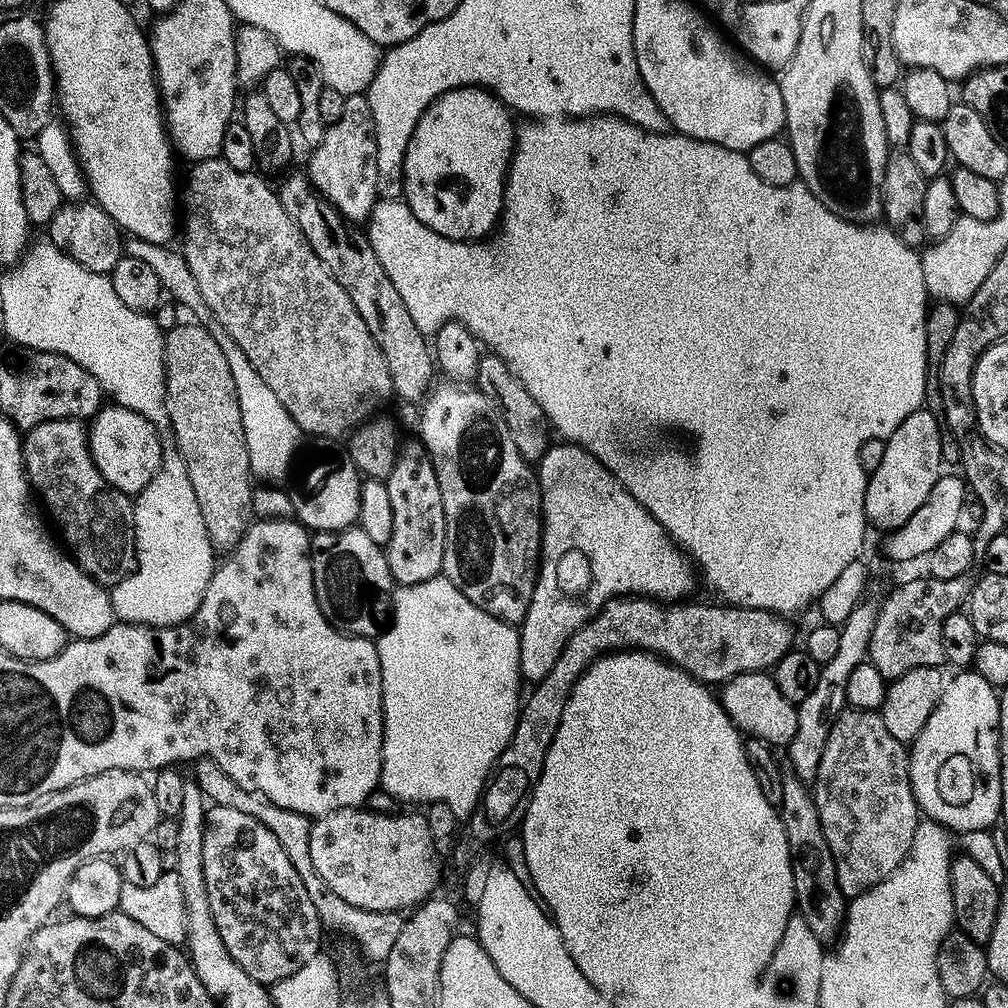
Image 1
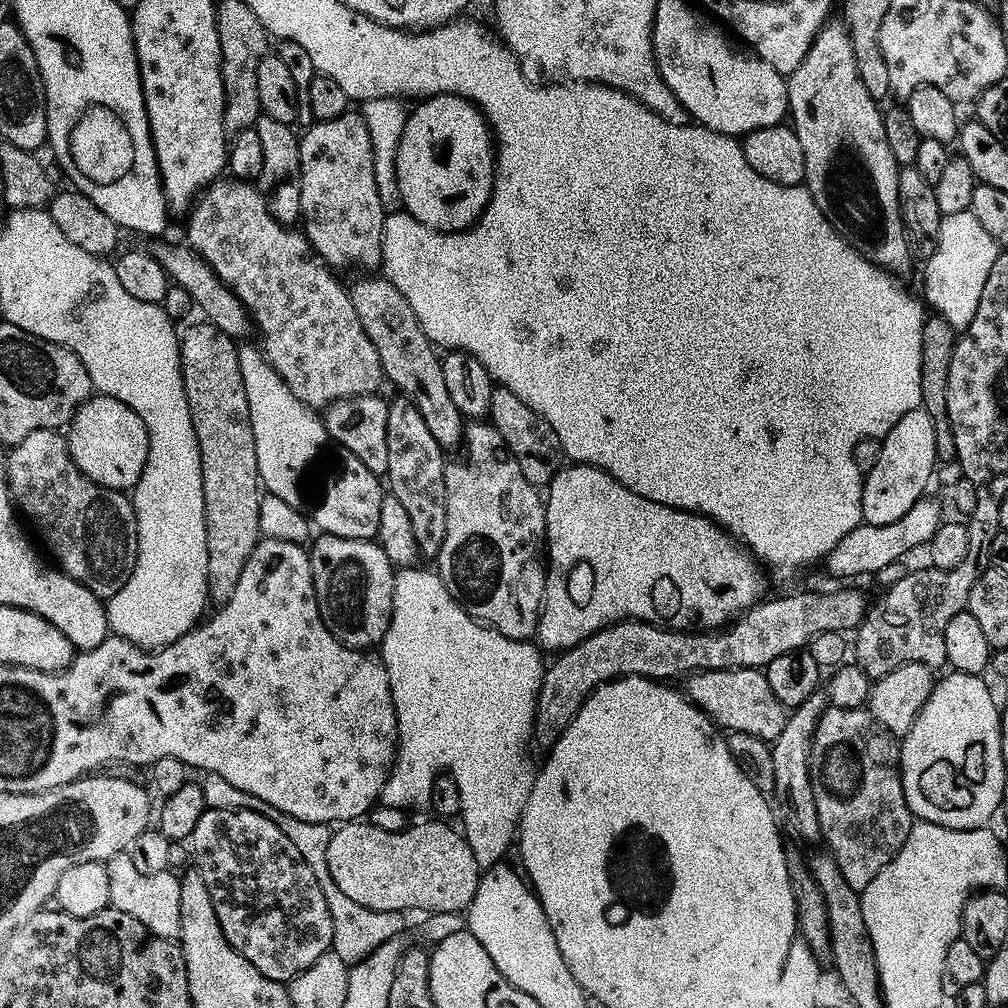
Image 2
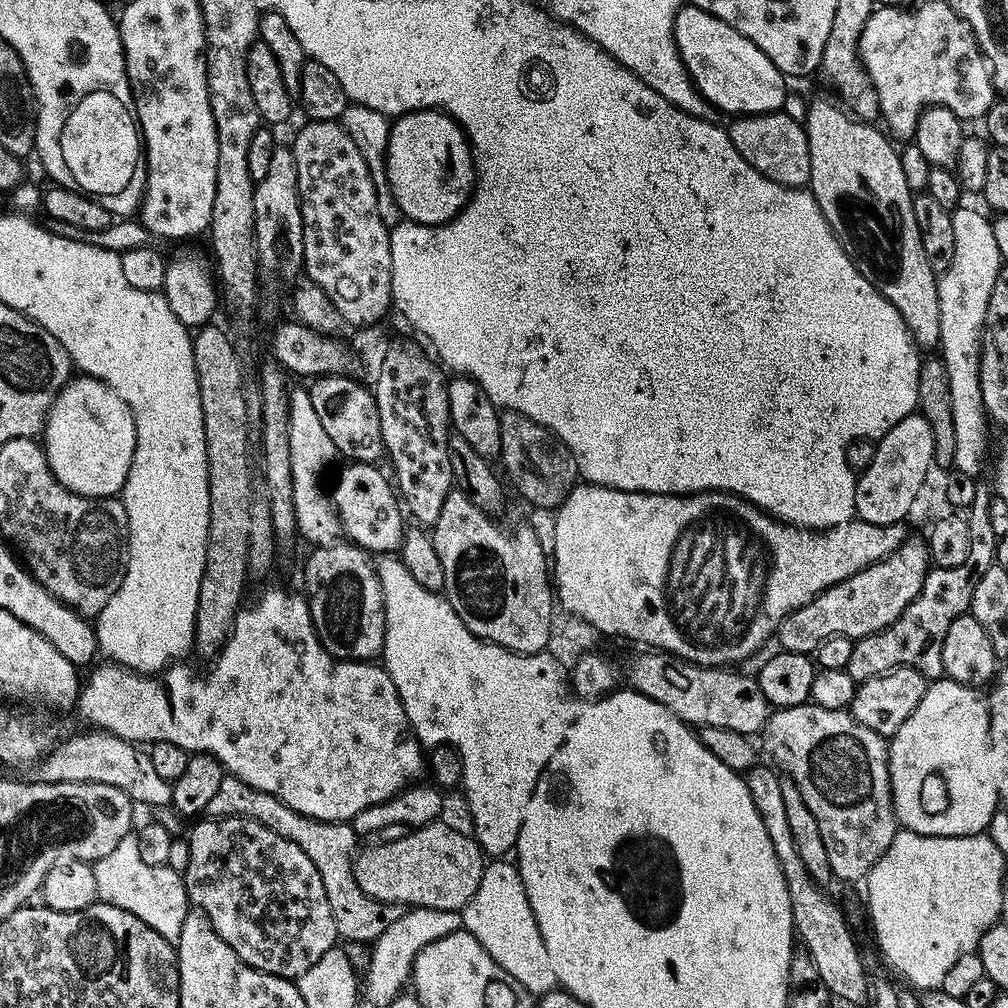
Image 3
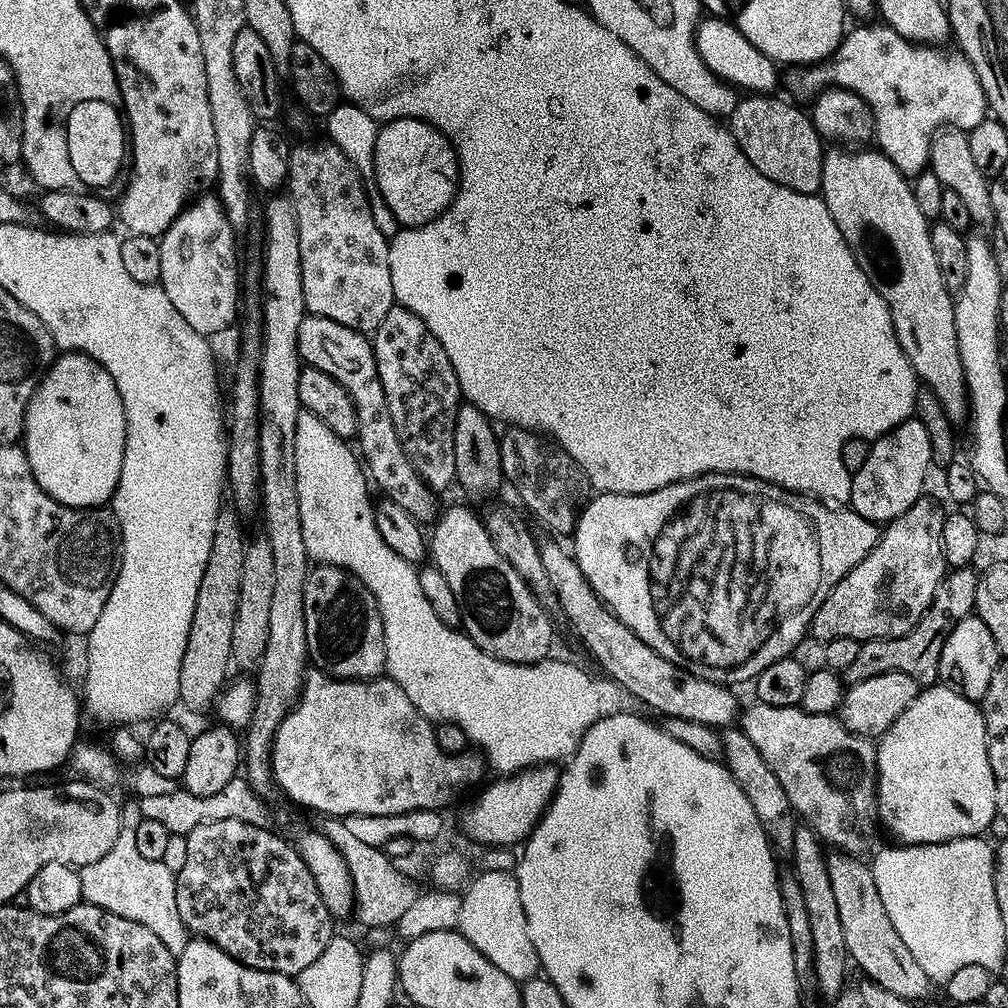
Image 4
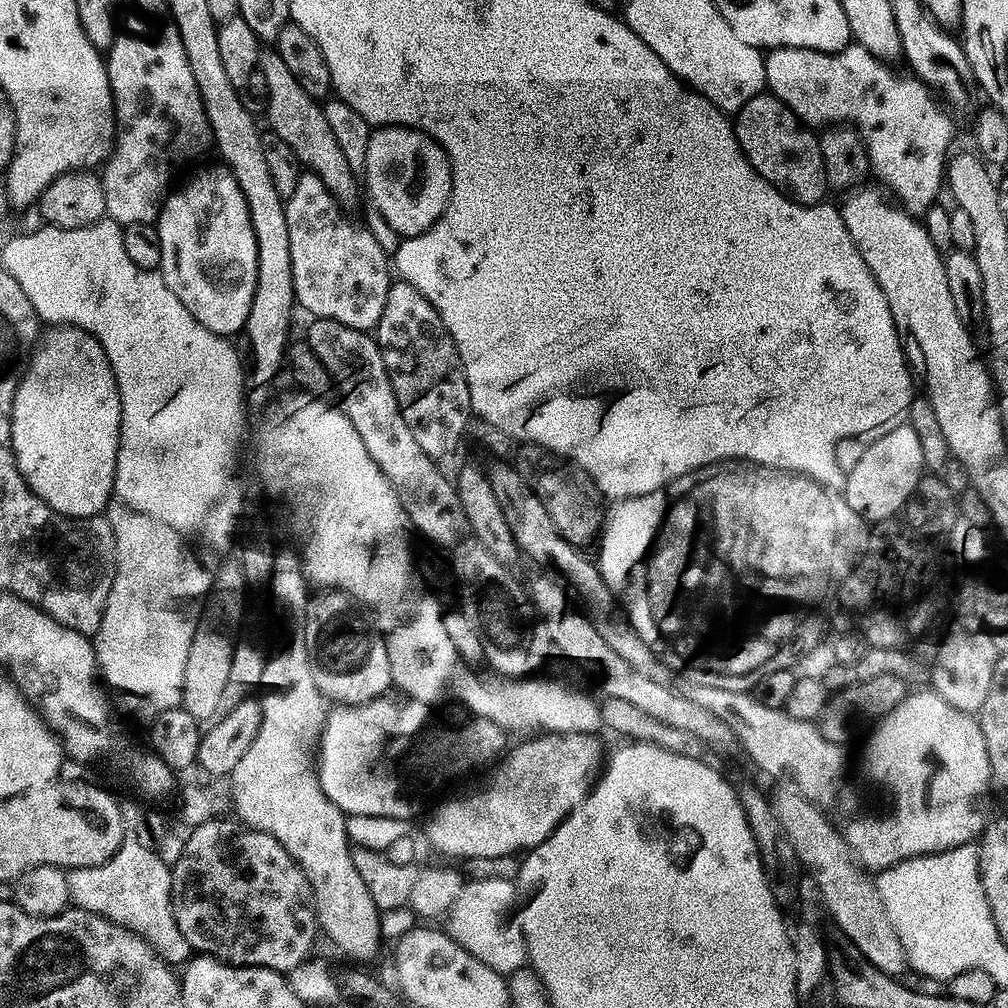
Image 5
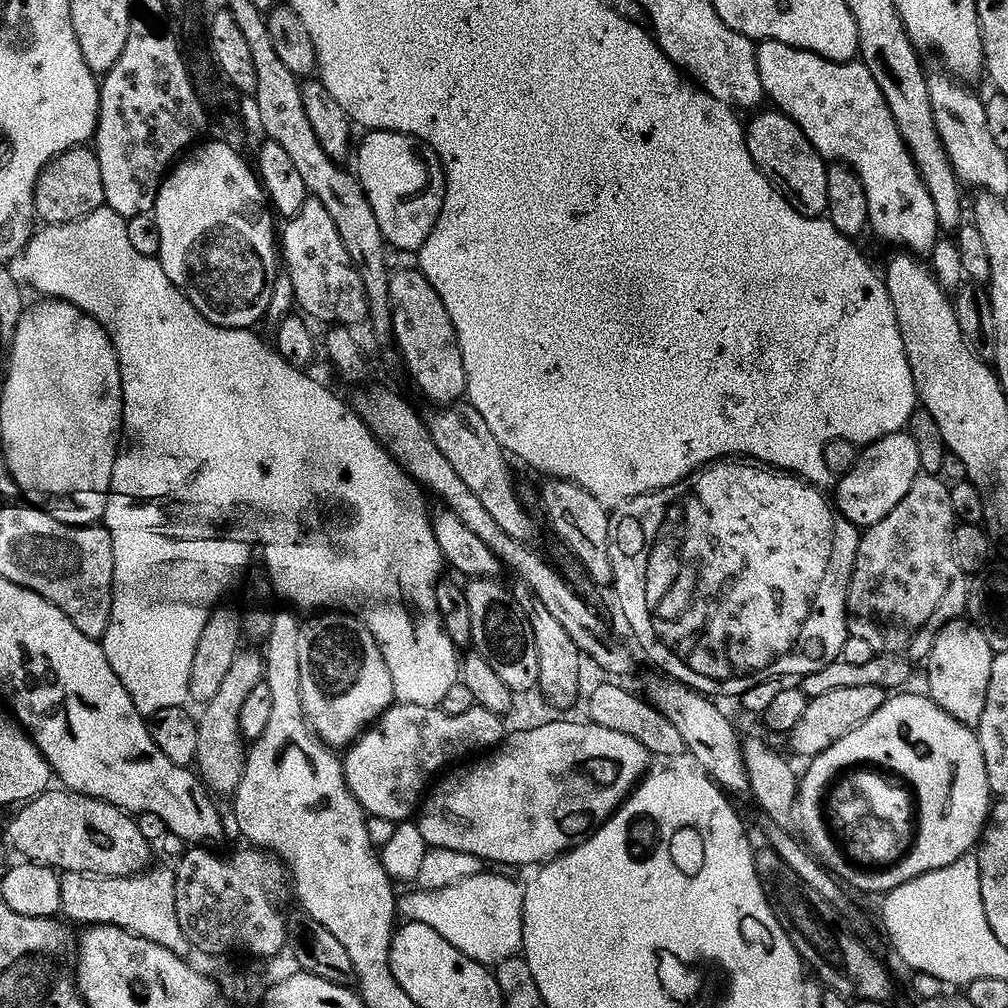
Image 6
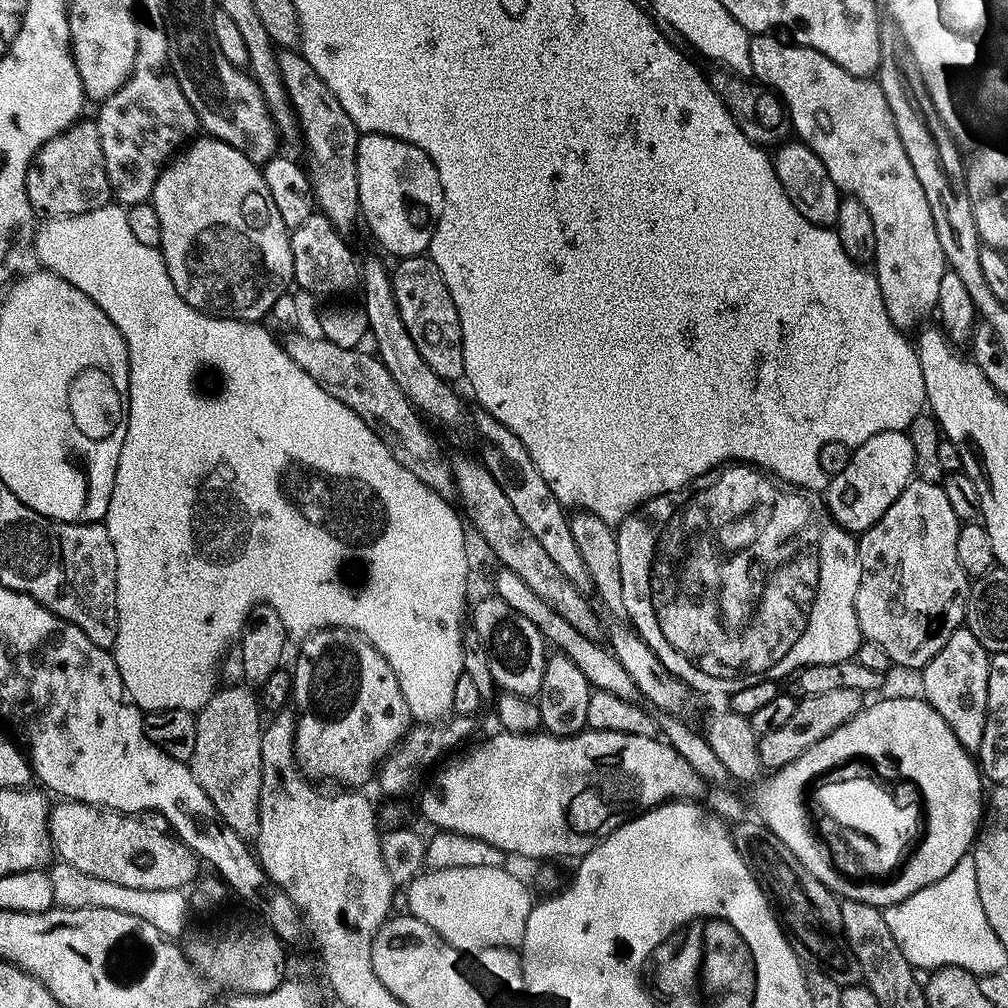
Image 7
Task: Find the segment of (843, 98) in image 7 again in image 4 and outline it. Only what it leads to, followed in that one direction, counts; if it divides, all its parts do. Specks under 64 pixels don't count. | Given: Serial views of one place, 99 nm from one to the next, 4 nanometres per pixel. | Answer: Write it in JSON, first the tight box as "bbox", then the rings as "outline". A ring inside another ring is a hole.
{"bbox":[792,22,989,178],"outline":[[[868,22],[865,28],[856,28],[845,31],[844,39],[840,41],[840,45],[836,47],[835,52],[828,57],[827,60],[815,65],[804,66],[799,69],[800,72],[792,80],[792,88],[800,96],[815,97],[816,93],[829,87],[845,88],[854,94],[858,94],[870,106],[870,110],[874,114],[874,122],[876,123],[875,143],[878,145],[879,151],[884,153],[886,158],[890,158],[890,162],[894,162],[894,166],[898,166],[898,170],[903,172],[909,178],[915,178],[921,172],[928,168],[928,155],[930,154],[930,146],[932,138],[937,132],[941,131],[945,126],[960,129],[961,132],[967,132],[974,126],[978,126],[978,122],[982,122],[989,115],[988,99],[984,97],[982,86],[978,82],[978,74],[974,70],[974,66],[964,57],[964,53],[952,46],[933,46],[930,44],[914,44],[911,40],[902,38],[902,34],[898,34],[894,29],[888,27],[883,22]]]}

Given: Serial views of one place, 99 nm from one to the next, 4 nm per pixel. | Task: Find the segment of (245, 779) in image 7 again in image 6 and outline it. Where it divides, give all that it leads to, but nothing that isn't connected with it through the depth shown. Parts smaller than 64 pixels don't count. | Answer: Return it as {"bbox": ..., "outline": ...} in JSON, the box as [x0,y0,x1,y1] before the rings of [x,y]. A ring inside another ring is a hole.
{"bbox":[194,646,264,793],"outline":[[[247,646],[241,647],[230,664],[230,670],[223,677],[219,685],[218,694],[210,698],[203,705],[204,713],[199,713],[196,725],[198,726],[198,750],[194,761],[198,775],[213,793],[235,793],[242,774],[246,759],[246,739],[239,728],[239,714],[242,702],[247,694],[264,678],[264,658],[259,651],[255,652]]]}

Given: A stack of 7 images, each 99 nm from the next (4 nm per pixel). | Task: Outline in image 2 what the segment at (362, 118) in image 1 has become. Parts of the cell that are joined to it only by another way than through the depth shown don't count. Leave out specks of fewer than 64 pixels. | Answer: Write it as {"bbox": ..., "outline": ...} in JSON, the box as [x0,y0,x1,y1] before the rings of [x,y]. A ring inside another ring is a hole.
{"bbox":[300,110,386,269],"outline":[[[349,110],[338,118],[315,121],[303,131],[300,136],[300,220],[308,245],[329,269],[379,269],[386,210],[382,198],[378,198],[378,182],[374,182],[374,154],[366,122],[359,111]]]}

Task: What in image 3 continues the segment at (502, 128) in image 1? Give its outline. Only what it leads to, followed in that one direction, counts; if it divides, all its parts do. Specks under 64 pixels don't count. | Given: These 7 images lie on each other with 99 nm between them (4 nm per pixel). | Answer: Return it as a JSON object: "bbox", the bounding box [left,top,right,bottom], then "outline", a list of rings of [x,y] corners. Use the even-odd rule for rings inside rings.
{"bbox":[384,108,476,224],"outline":[[[419,108],[417,112],[406,112],[391,121],[384,169],[390,194],[394,194],[394,202],[398,202],[401,217],[412,220],[415,224],[448,223],[468,205],[472,189],[476,186],[476,167],[472,161],[472,147],[468,145],[468,136],[458,121],[438,108]]]}

